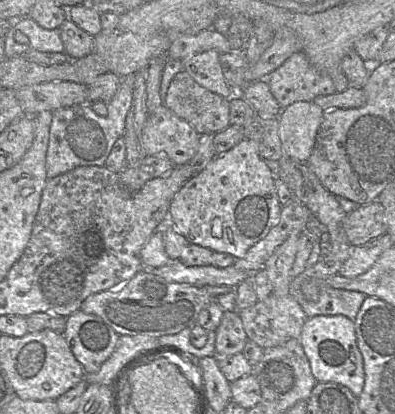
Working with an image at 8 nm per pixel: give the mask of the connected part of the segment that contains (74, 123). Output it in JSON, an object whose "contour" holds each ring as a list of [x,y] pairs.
{"contour":[[[135,74],[121,77],[116,94],[107,102],[107,114],[95,113],[88,104],[78,104],[55,109],[49,127],[45,156],[47,179],[66,173],[79,166],[104,166],[113,144],[122,138],[126,116],[133,101]]]}

